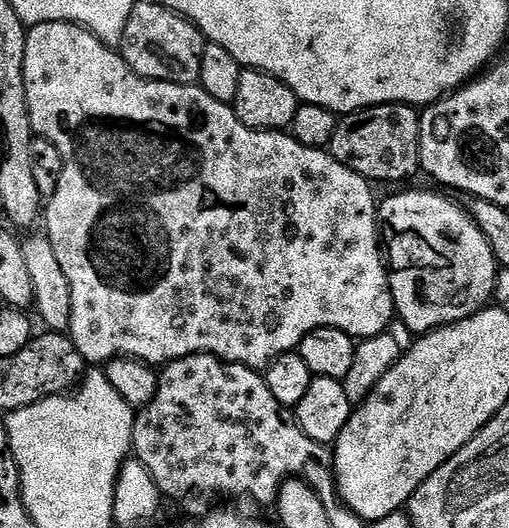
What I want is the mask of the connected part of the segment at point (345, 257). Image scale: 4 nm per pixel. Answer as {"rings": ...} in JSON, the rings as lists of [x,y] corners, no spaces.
{"rings":[[[43,23],[28,28],[27,37],[27,61],[23,61],[23,81],[27,85],[27,109],[31,117],[31,125],[34,132],[40,138],[51,141],[55,149],[59,149],[59,154],[63,157],[63,177],[59,177],[59,189],[47,201],[47,206],[43,211],[44,230],[51,241],[51,249],[55,249],[55,258],[59,261],[59,266],[63,269],[63,274],[67,276],[67,285],[71,285],[71,325],[68,329],[68,336],[72,339],[75,349],[84,357],[86,364],[104,365],[113,359],[127,358],[136,359],[146,365],[164,365],[172,359],[182,359],[188,355],[214,355],[228,363],[238,363],[247,365],[254,369],[264,369],[273,360],[278,359],[286,351],[296,351],[297,347],[311,333],[320,327],[334,327],[343,333],[352,335],[354,340],[370,339],[376,335],[384,335],[389,330],[390,323],[395,319],[395,308],[393,306],[393,294],[389,288],[389,271],[386,260],[383,258],[383,244],[379,238],[379,228],[377,226],[377,209],[379,206],[378,196],[373,196],[370,180],[364,179],[359,173],[347,169],[330,155],[328,150],[319,147],[308,147],[299,141],[295,141],[292,134],[285,131],[253,131],[250,127],[245,127],[243,121],[233,112],[232,106],[227,103],[215,101],[199,85],[188,83],[160,83],[154,79],[144,79],[129,70],[125,64],[125,58],[114,48],[108,47],[90,32],[87,28],[81,27],[77,23]]]}

